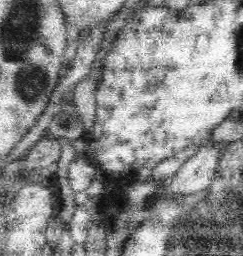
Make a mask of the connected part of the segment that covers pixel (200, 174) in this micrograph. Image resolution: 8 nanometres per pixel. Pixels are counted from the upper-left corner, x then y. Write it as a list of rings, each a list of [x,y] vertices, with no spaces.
[[[212,141],[200,147],[176,172],[172,184],[163,190],[164,196],[192,194],[211,186],[226,146],[223,142]]]

